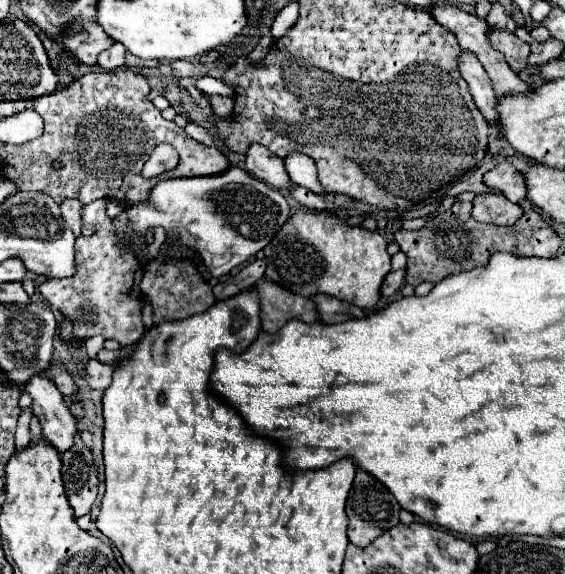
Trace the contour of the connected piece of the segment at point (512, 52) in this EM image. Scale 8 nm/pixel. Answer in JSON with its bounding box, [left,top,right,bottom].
[487,27,527,73]

